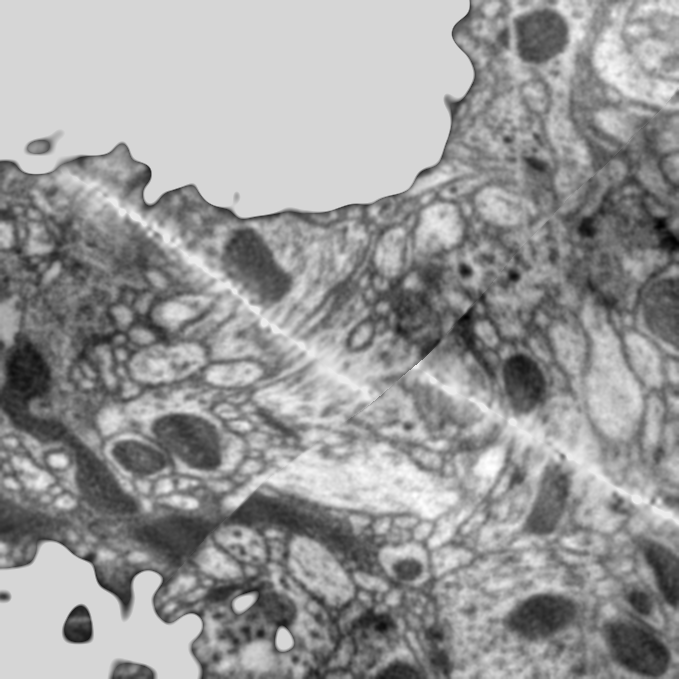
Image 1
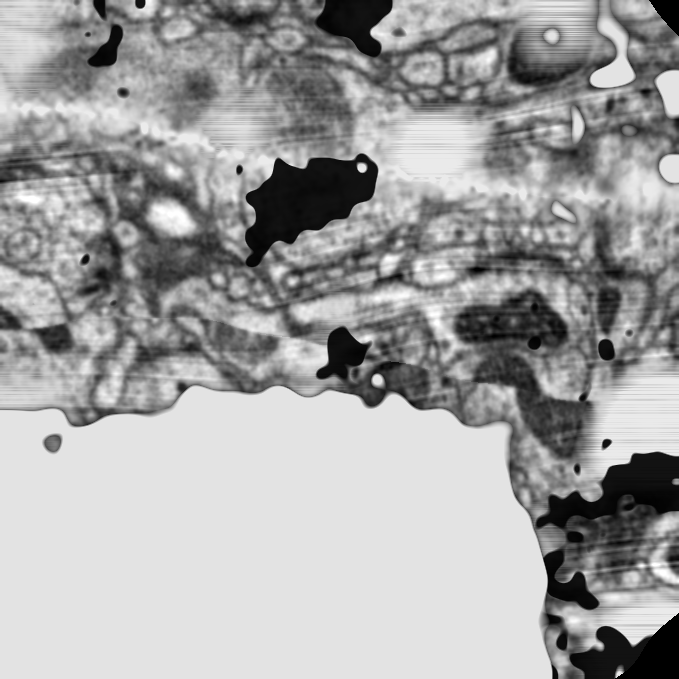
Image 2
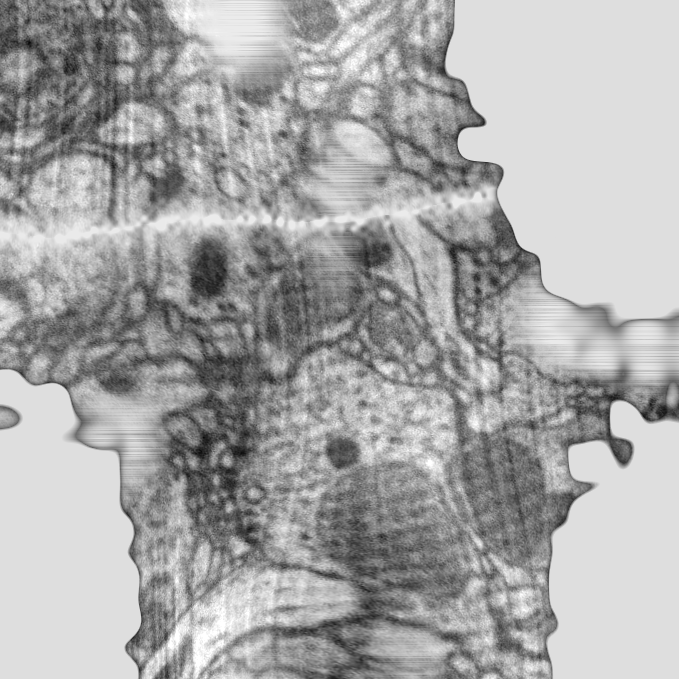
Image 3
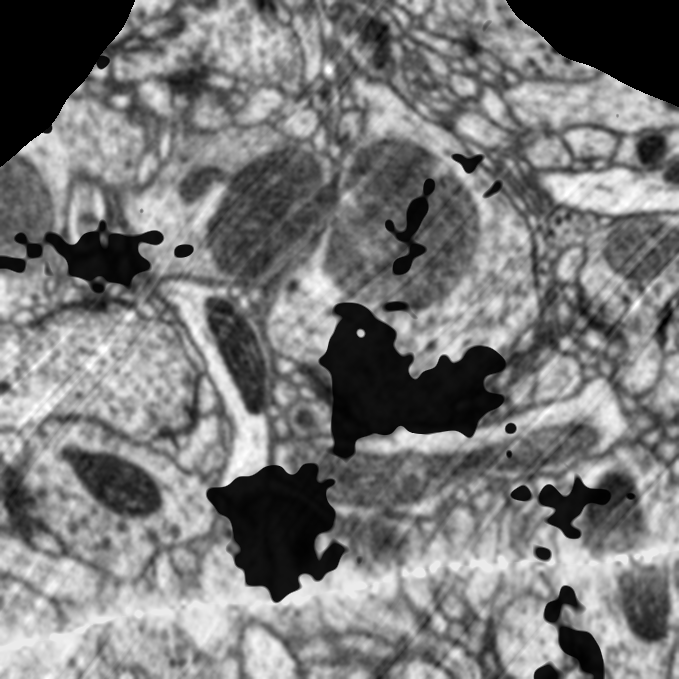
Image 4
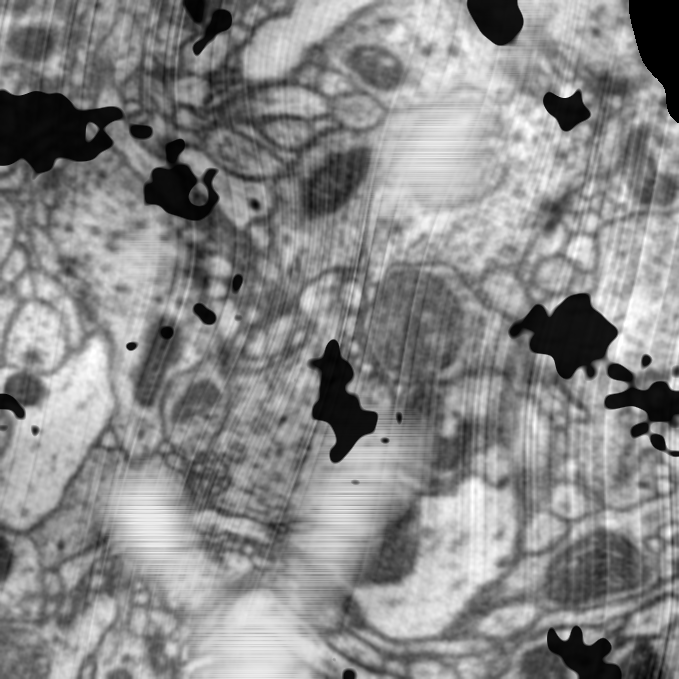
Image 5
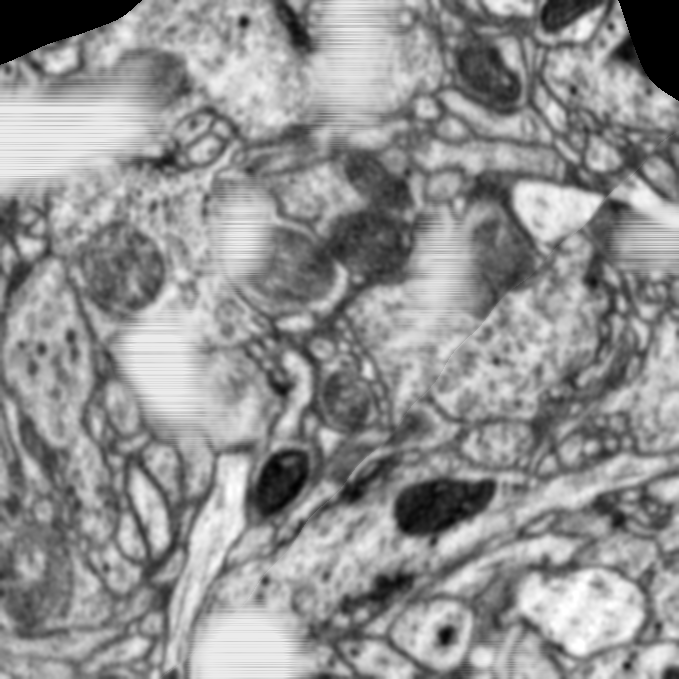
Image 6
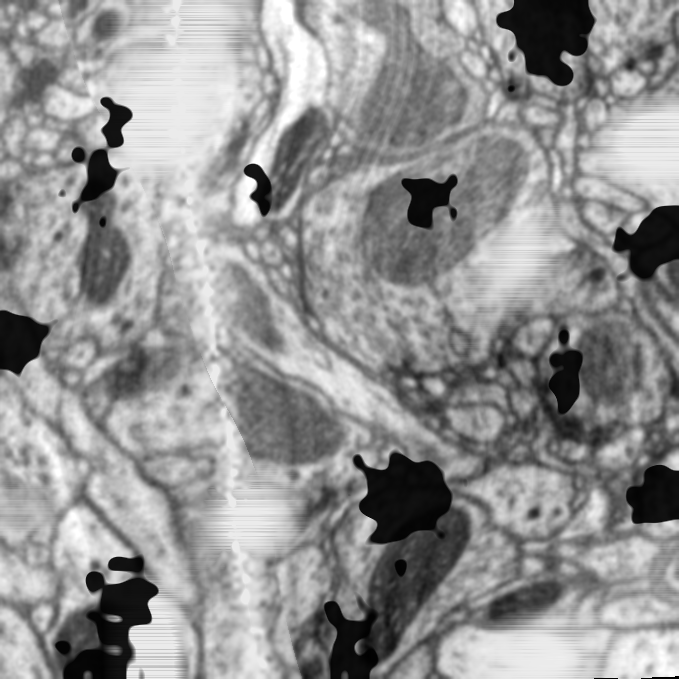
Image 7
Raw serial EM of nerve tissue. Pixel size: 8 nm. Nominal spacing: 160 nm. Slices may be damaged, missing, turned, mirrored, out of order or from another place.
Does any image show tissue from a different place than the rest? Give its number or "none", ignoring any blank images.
1

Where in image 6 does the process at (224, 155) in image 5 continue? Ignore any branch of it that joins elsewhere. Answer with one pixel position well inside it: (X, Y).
(192, 443)

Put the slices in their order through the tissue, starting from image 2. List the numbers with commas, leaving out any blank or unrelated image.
2, 7, 4, 3, 6, 5

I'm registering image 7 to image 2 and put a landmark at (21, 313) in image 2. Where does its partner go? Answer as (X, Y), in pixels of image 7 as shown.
(127, 228)

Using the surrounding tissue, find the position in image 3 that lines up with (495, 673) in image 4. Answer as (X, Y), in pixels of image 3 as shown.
(98, 153)

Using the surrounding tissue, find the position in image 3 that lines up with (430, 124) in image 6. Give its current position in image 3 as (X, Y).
(544, 602)

